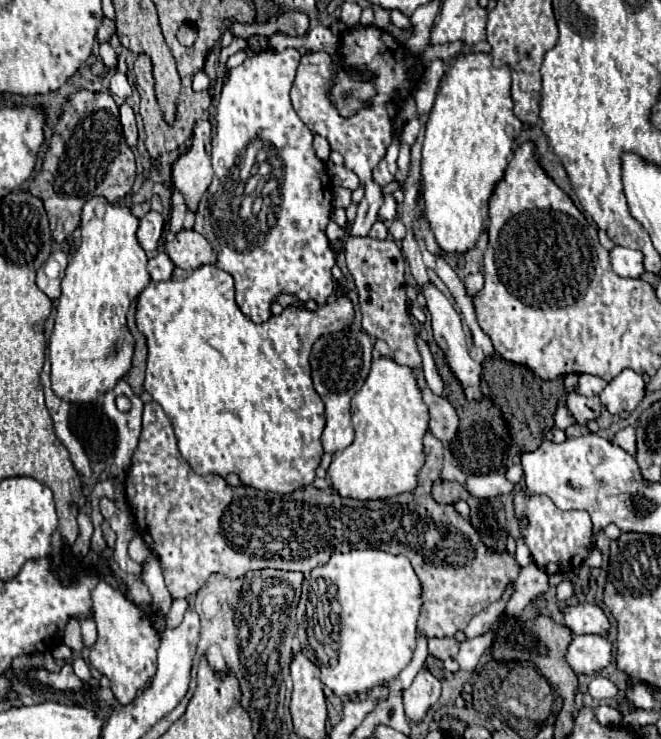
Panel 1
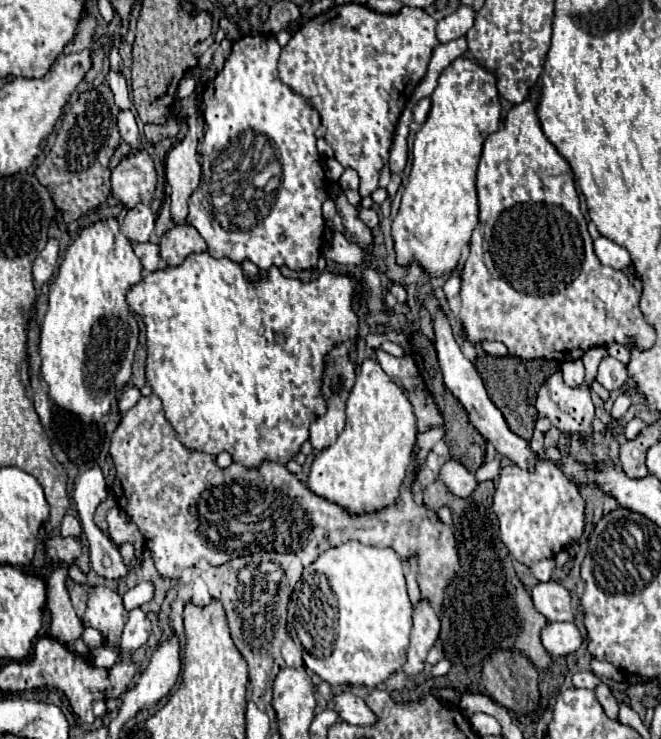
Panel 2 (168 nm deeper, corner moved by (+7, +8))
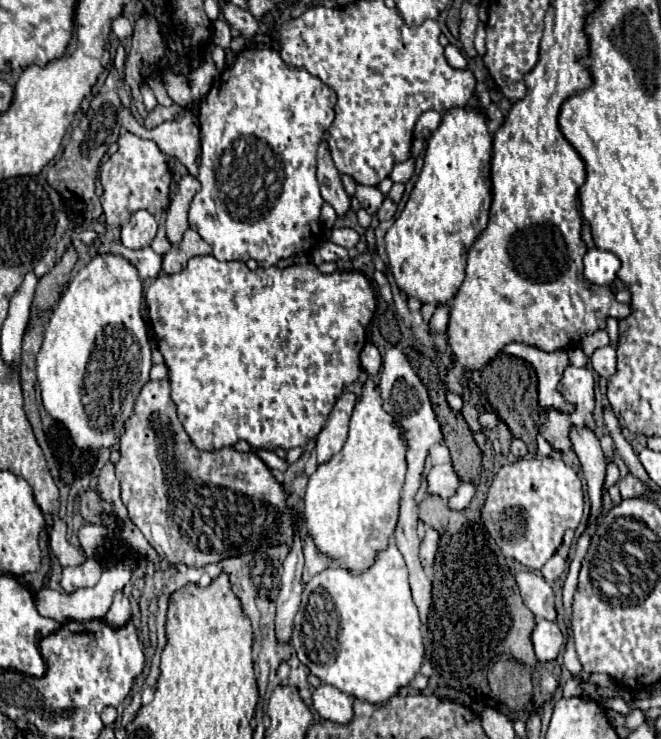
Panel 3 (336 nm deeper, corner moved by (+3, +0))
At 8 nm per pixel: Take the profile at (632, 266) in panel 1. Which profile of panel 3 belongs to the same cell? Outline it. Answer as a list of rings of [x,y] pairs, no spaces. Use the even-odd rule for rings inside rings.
[[[588,250],[584,256],[584,276],[598,286],[612,284],[612,280],[618,276],[620,270],[620,260],[612,252],[604,250]]]

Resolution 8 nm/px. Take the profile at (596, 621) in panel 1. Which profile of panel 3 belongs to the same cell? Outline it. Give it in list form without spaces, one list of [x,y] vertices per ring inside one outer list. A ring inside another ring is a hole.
[[[516,572],[516,584],[522,594],[524,604],[538,616],[550,622],[556,622],[556,602],[554,590],[544,582],[540,574],[534,572]]]

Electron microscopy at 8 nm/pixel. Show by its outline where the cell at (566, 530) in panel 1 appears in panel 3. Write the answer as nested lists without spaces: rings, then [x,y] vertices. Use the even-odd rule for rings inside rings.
[[[532,458],[506,464],[494,476],[482,522],[506,558],[538,572],[562,544],[566,530],[576,530],[582,520],[582,482],[572,468],[554,458]]]

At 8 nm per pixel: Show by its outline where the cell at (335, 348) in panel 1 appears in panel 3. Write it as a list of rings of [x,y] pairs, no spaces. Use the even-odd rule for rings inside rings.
[[[348,392],[348,394],[342,394],[338,398],[336,406],[332,408],[326,428],[316,438],[318,464],[328,462],[336,452],[342,450],[346,436],[348,436],[348,422],[350,422],[354,402],[356,402],[356,394]]]

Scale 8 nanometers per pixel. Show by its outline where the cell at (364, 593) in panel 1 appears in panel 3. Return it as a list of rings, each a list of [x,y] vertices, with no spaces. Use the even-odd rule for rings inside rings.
[[[388,546],[376,556],[370,568],[362,570],[362,574],[354,574],[340,564],[316,574],[304,586],[302,604],[294,618],[294,632],[290,644],[294,646],[298,660],[306,664],[316,678],[358,700],[384,704],[400,688],[408,686],[420,670],[424,646],[418,610],[408,586],[408,568],[398,548]]]

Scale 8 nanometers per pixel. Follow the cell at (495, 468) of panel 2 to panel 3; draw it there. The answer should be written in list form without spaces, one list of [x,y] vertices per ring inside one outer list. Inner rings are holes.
[[[468,482],[468,484],[462,484],[460,490],[456,492],[456,496],[448,498],[446,502],[448,502],[448,506],[450,506],[452,510],[464,510],[464,508],[468,508],[470,500],[474,498],[474,494],[476,494],[476,486]]]

